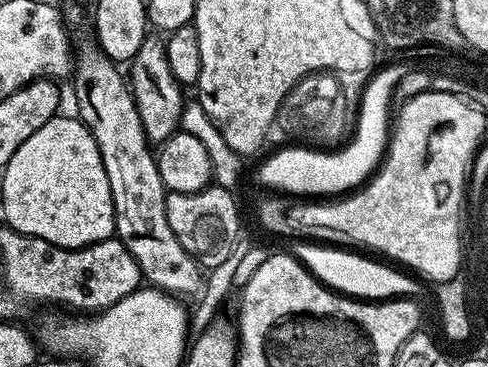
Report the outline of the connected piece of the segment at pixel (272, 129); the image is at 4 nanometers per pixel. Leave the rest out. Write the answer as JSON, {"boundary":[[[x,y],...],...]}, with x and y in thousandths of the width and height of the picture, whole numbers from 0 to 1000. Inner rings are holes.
{"boundary":[[[686,174],[621,185],[621,196],[588,229],[588,251],[572,262],[572,283],[564,283],[547,349],[539,349],[531,381],[523,381],[523,417],[547,420],[582,395],[676,409],[709,392],[727,351],[744,243],[762,204],[762,174],[744,174],[744,185],[686,185]]]}

